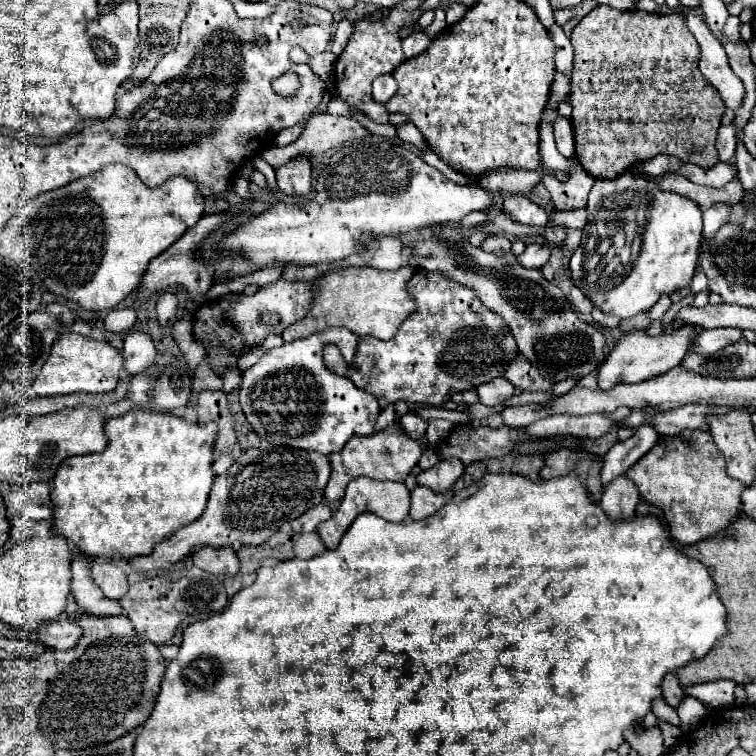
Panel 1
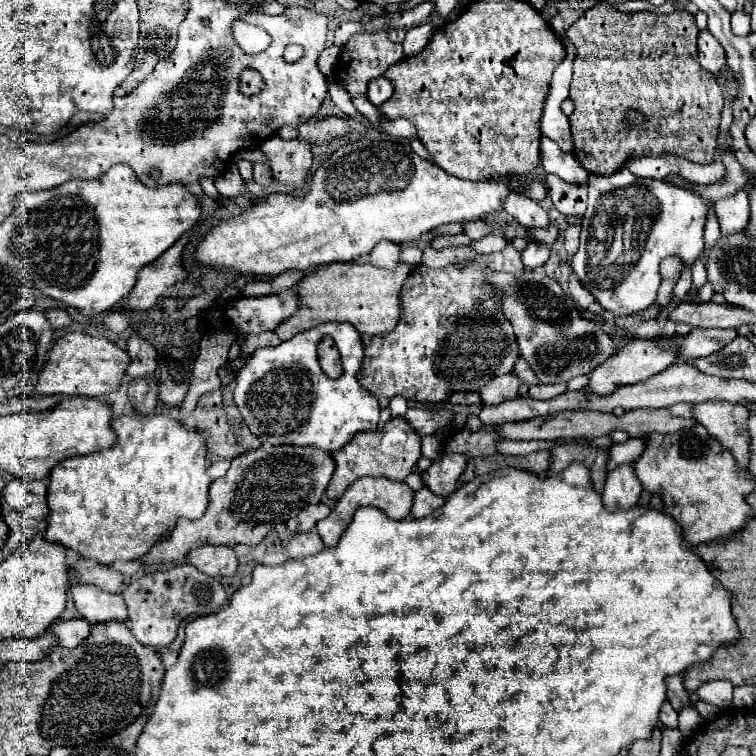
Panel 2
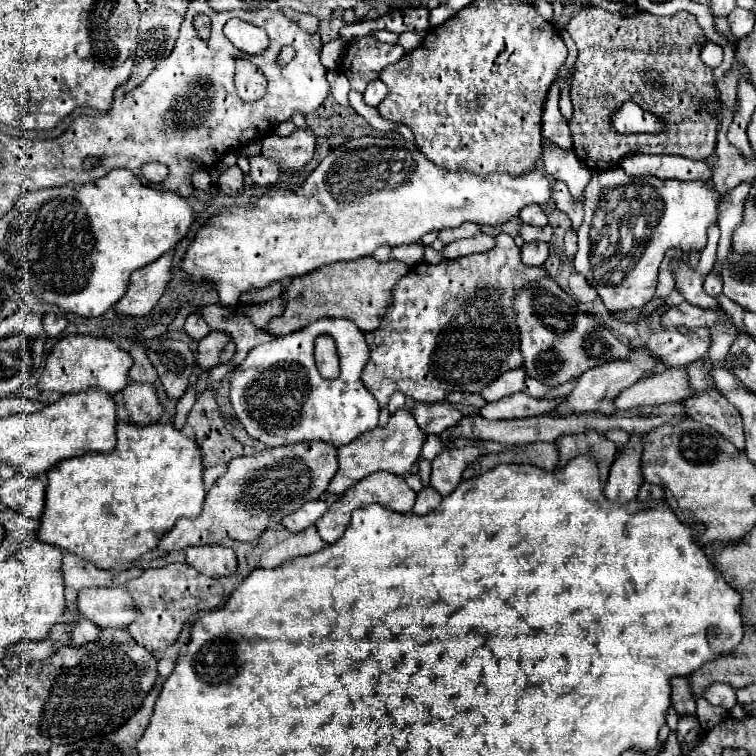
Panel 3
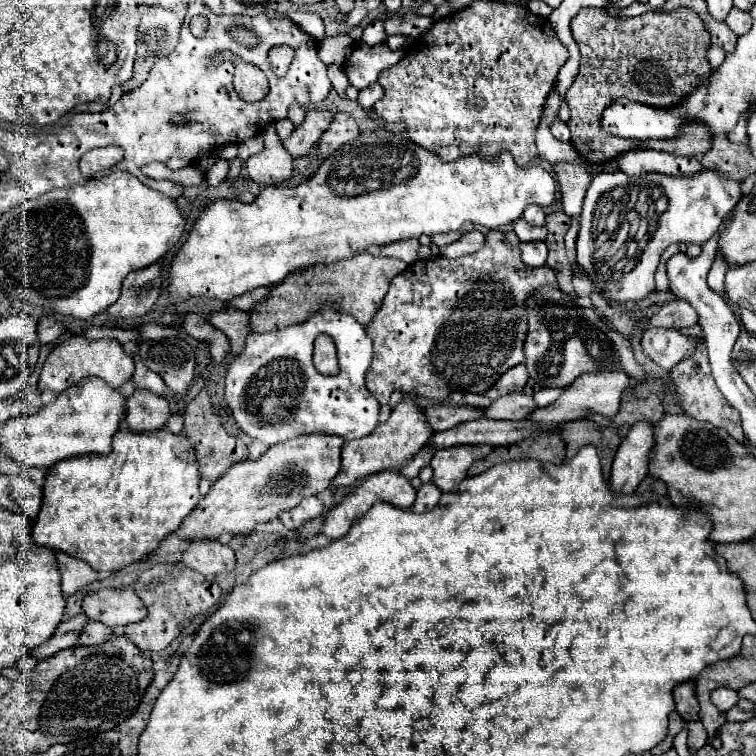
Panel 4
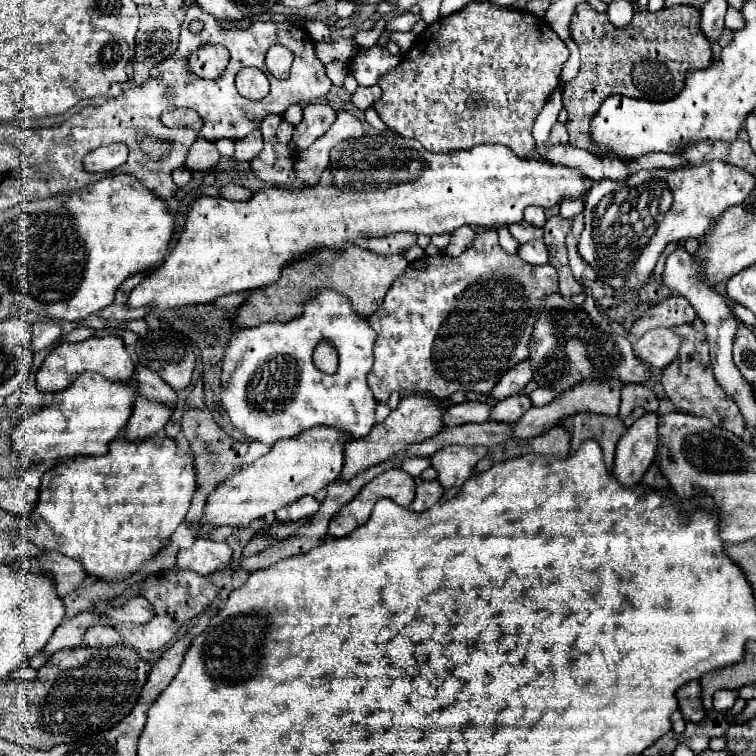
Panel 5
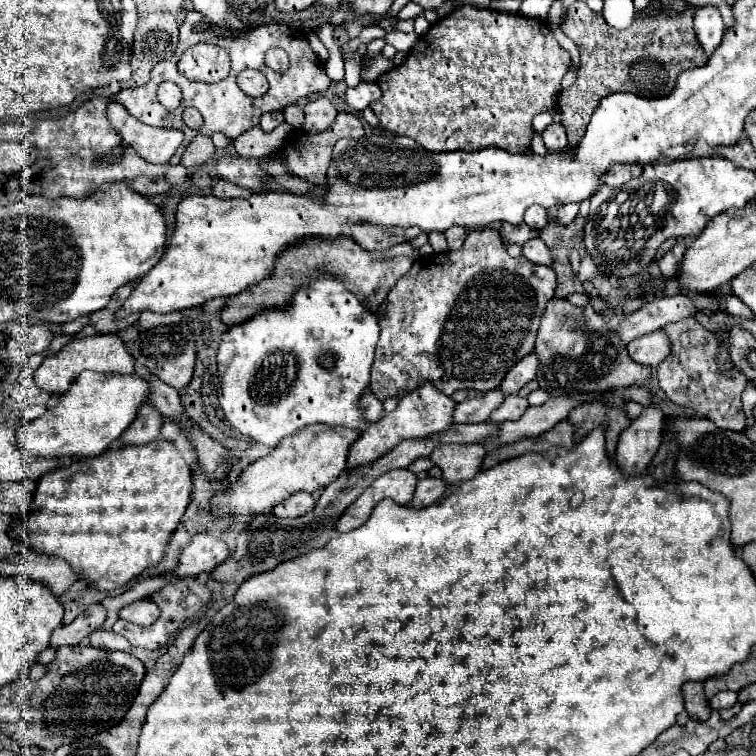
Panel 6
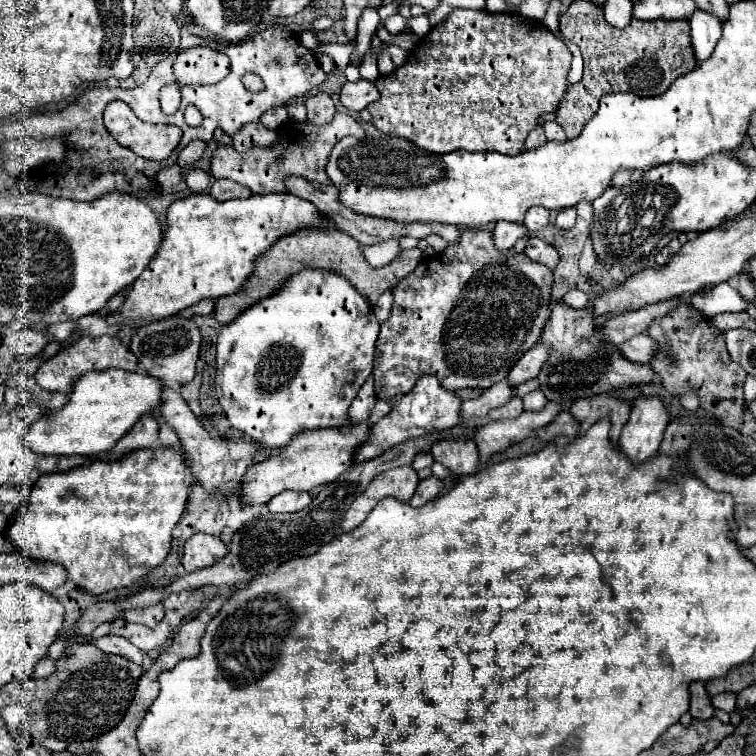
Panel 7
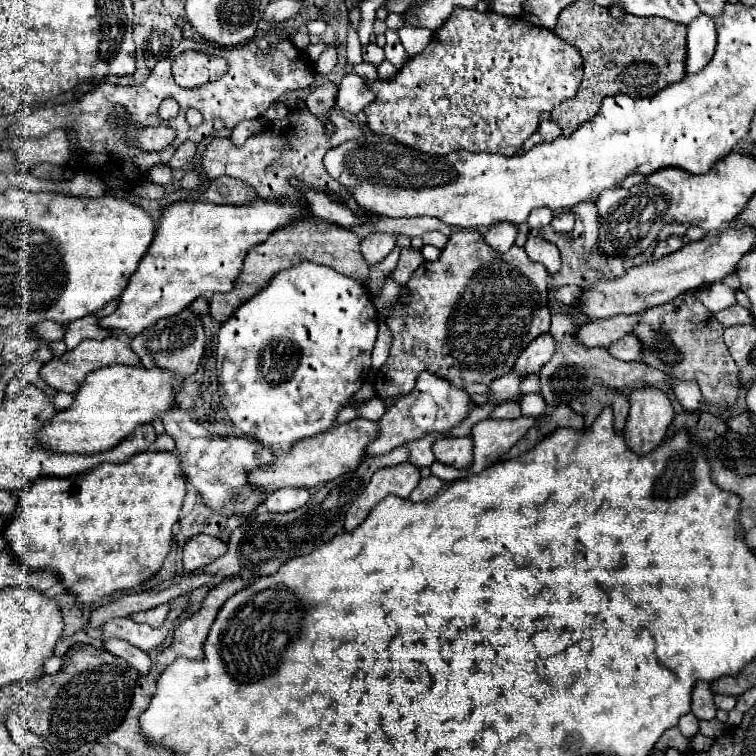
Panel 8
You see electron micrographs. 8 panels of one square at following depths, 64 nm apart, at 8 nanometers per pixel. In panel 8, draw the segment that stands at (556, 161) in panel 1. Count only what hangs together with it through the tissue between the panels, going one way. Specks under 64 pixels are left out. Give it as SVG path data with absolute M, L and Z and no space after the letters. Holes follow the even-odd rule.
M572 212L558 214L558 216L552 220L552 228L554 228L554 232L558 232L558 234L568 234L568 232L572 232L572 228L574 228L574 214L572 214Z

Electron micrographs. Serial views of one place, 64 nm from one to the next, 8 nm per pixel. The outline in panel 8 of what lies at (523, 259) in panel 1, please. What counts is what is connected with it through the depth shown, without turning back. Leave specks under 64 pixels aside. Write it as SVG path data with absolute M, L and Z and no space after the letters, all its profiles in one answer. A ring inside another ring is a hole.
M532 236L532 238L528 238L524 250L530 260L544 264L548 274L556 274L556 270L560 270L560 254L552 242L548 242L540 236Z

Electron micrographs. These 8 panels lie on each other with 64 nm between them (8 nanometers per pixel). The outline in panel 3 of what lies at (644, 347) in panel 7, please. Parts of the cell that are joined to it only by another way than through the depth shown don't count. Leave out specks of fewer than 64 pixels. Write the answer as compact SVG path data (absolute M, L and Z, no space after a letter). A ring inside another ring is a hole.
M658 328L650 334L646 348L660 358L660 364L666 366L686 366L696 358L706 356L710 346L708 328L694 328L688 334L680 334L678 330Z

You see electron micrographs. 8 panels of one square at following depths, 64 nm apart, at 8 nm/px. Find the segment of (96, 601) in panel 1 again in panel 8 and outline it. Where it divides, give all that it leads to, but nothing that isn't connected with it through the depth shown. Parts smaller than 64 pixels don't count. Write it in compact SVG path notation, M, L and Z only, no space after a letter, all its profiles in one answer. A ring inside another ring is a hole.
M162 604L162 606L156 606L156 608L152 608L152 610L144 610L144 612L132 614L132 620L150 624L152 628L160 628L160 626L166 622L168 612L170 612L170 606L168 606L168 604Z

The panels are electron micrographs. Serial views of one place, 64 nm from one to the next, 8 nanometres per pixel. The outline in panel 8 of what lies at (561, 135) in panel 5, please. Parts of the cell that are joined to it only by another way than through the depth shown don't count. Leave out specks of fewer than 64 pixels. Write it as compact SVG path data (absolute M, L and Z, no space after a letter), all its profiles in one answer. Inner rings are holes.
M552 120L540 122L538 132L540 132L540 136L542 136L544 142L552 142L552 140L556 140L556 138L562 134L562 132L560 132L560 126L558 126L556 122L552 122Z

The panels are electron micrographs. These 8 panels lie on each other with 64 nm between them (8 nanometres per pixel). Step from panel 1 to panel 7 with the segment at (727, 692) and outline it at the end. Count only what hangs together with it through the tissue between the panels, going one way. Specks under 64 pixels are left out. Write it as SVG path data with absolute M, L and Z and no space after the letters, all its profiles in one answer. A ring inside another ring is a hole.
M716 694L712 696L712 704L724 712L732 712L736 706L736 694Z

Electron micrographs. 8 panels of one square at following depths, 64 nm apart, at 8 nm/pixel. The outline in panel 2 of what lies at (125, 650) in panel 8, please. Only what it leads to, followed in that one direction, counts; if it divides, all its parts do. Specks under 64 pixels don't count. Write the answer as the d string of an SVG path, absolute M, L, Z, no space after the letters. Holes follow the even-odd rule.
M84 618L56 622L52 626L52 630L58 634L60 646L64 646L64 648L76 648L76 646L80 646L80 642L84 642L84 638L88 638L88 634L92 634L92 626Z

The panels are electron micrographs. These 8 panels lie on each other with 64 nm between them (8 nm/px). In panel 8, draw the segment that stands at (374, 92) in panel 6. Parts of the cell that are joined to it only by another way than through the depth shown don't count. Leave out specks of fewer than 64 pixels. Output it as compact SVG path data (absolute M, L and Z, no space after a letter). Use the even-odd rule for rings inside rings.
M350 72L349 74L344 74L344 78L340 82L340 92L336 96L336 108L340 112L358 114L374 98L376 98L374 92L370 92L364 86L364 80L356 72Z

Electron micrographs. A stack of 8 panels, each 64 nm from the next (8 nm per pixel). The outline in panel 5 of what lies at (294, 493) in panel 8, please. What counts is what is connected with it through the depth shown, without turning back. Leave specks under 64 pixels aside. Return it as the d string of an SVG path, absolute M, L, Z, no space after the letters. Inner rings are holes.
M304 496L304 498L298 498L296 502L280 508L276 512L276 518L282 520L282 522L292 522L292 520L302 520L302 518L308 518L312 514L316 514L320 508L320 502L314 498L314 496Z

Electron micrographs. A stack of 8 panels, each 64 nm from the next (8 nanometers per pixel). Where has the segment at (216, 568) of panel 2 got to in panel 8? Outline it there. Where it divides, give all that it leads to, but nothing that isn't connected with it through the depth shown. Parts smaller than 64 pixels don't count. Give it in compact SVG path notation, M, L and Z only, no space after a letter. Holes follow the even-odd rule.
M196 534L184 546L184 570L192 572L198 568L204 568L206 564L214 562L222 554L226 554L224 540L208 534Z

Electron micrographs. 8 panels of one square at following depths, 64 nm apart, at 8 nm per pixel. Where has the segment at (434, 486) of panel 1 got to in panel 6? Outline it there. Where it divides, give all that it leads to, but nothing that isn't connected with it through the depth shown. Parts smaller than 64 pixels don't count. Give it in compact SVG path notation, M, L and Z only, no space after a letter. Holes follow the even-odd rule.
M444 444L430 454L432 462L442 470L442 476L454 484L474 478L482 466L486 450L480 444Z

